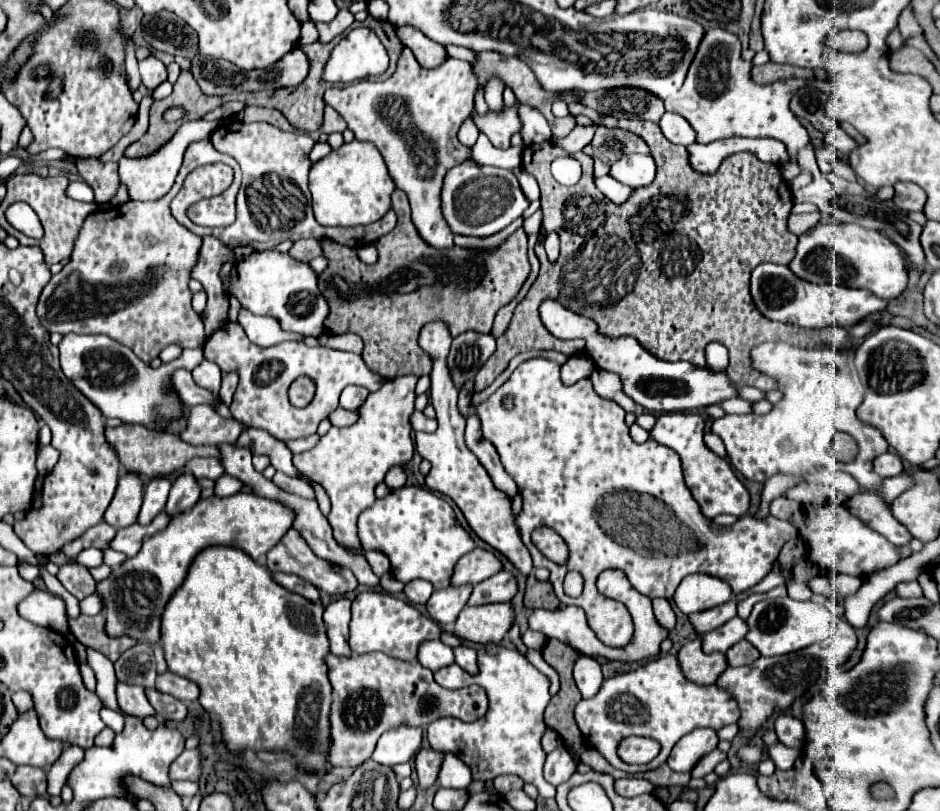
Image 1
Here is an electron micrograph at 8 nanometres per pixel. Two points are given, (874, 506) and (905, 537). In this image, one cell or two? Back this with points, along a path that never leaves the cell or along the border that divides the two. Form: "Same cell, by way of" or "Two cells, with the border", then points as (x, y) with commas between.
Same cell, by way of (897, 539)

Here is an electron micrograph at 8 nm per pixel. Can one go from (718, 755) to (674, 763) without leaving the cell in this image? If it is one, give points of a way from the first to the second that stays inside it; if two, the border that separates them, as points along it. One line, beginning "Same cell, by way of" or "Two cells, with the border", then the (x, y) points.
Two cells, with the border (690, 772), (703, 755), (717, 748)

